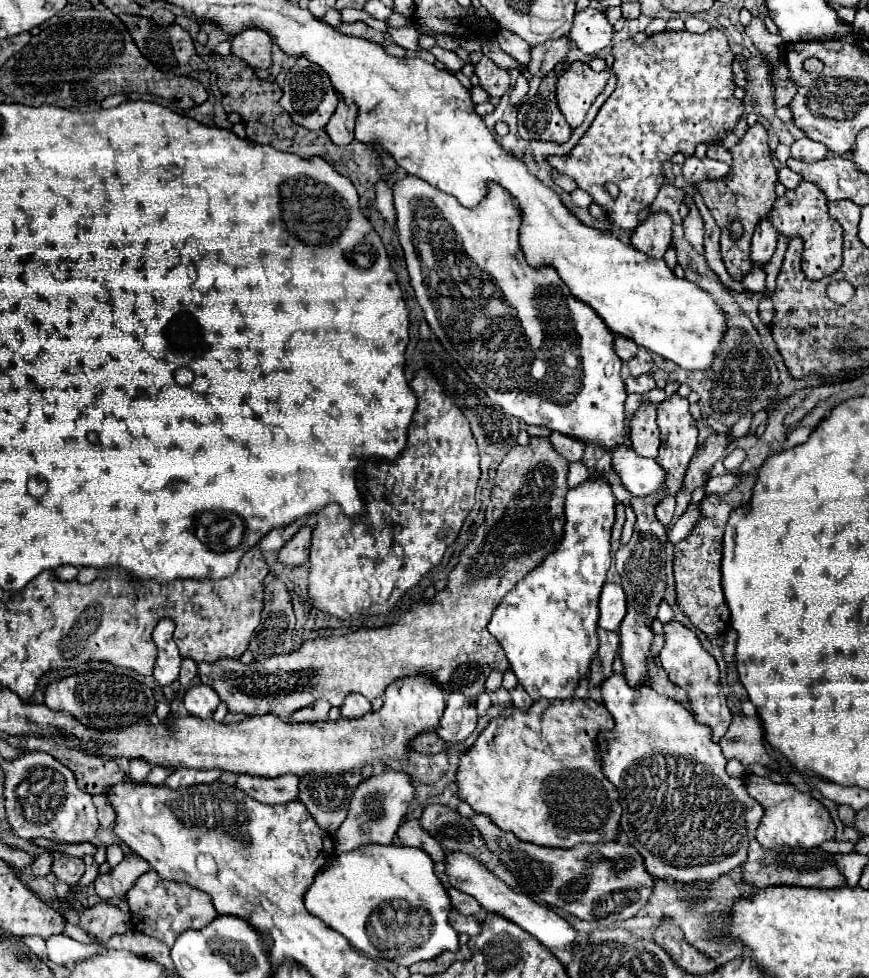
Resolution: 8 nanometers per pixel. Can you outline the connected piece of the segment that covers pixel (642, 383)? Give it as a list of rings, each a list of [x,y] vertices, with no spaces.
[[[643,374],[643,376],[629,376],[625,380],[625,386],[627,386],[627,392],[635,392],[635,394],[645,394],[649,390],[655,388],[655,378],[651,374]]]

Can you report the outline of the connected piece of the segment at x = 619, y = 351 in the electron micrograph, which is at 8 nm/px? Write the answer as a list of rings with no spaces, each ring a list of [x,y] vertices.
[[[617,336],[615,342],[613,342],[613,348],[615,348],[615,354],[621,358],[621,360],[629,360],[637,354],[639,346],[633,342],[633,340],[627,340],[623,336]]]

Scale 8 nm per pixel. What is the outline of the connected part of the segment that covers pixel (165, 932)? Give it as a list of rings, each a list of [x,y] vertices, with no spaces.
[[[155,870],[145,872],[129,888],[127,900],[129,900],[135,930],[139,930],[151,938],[157,938],[159,942],[167,944],[169,948],[171,948],[171,944],[175,944],[177,936],[183,934],[185,930],[201,930],[211,920],[217,918],[217,910],[205,892],[195,890],[183,882],[163,880]]]

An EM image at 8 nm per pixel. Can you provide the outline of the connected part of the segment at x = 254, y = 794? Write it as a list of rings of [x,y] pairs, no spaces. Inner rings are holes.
[[[251,774],[237,776],[237,788],[263,804],[287,804],[295,800],[299,792],[297,786],[299,776],[275,776],[275,778],[263,778]]]

